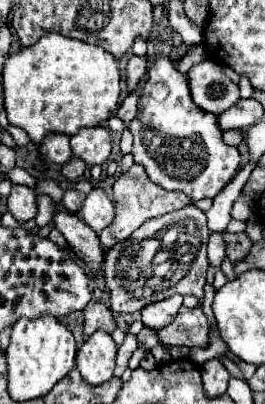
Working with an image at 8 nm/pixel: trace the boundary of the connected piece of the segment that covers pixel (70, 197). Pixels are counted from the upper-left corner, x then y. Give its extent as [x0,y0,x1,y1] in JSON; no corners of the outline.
[62,190,82,214]

